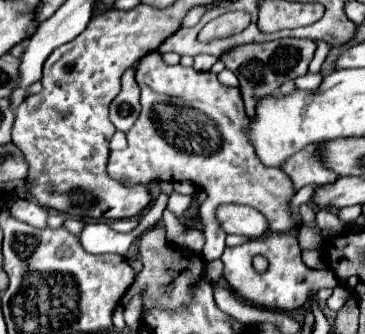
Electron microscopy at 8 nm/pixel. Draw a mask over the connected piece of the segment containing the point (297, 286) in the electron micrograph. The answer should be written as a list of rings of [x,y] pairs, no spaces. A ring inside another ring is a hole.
[[[270,234],[260,240],[248,240],[234,248],[224,248],[224,254],[220,258],[224,262],[224,278],[228,286],[240,294],[244,300],[264,306],[264,308],[276,308],[276,310],[296,310],[308,302],[310,292],[316,292],[318,288],[334,288],[338,284],[338,278],[334,272],[322,268],[312,270],[308,268],[300,258],[300,246],[296,242],[294,234]],[[260,254],[268,260],[266,272],[256,272],[252,266],[252,258]]]

